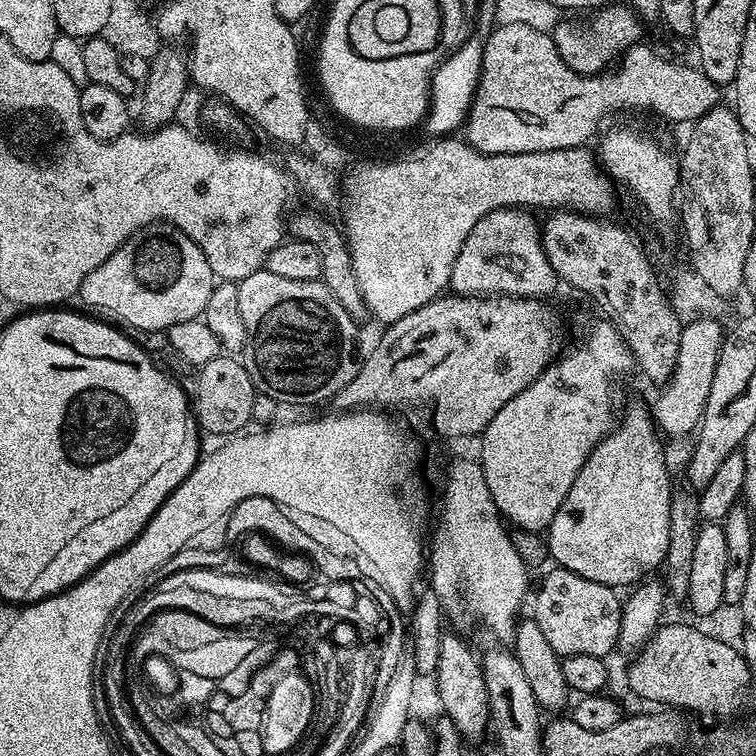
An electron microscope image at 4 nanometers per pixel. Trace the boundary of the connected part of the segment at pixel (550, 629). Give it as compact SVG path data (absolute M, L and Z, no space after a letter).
M556 566L553 572L544 576L540 593L532 604L531 615L538 630L546 634L546 642L563 658L574 654L594 654L607 657L608 651L617 647L620 638L621 597L616 597L617 589L610 584L590 582L570 570Z

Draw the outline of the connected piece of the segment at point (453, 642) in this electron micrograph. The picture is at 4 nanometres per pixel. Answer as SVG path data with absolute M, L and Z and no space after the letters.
M452 630L445 631L438 650L438 666L434 673L436 692L440 695L443 715L449 716L465 741L476 740L490 728L488 695L481 661L468 649L468 644Z

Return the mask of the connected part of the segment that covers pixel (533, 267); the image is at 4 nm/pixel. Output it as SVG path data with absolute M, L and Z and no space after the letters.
M520 206L498 208L483 216L458 250L451 291L457 296L548 298L558 285L558 277L544 253L541 225L532 216Z

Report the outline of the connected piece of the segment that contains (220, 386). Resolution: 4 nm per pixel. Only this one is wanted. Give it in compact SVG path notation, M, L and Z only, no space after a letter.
M221 354L195 373L196 393L191 393L191 409L195 415L199 431L219 438L228 438L240 434L249 427L252 411L256 408L258 393L250 374L235 355Z

